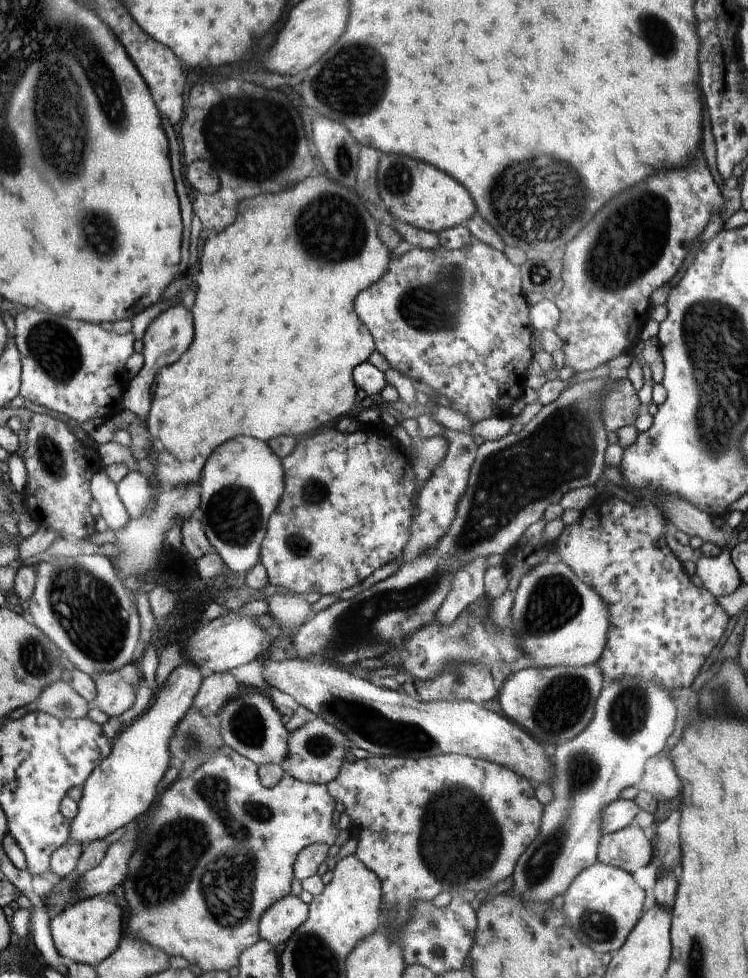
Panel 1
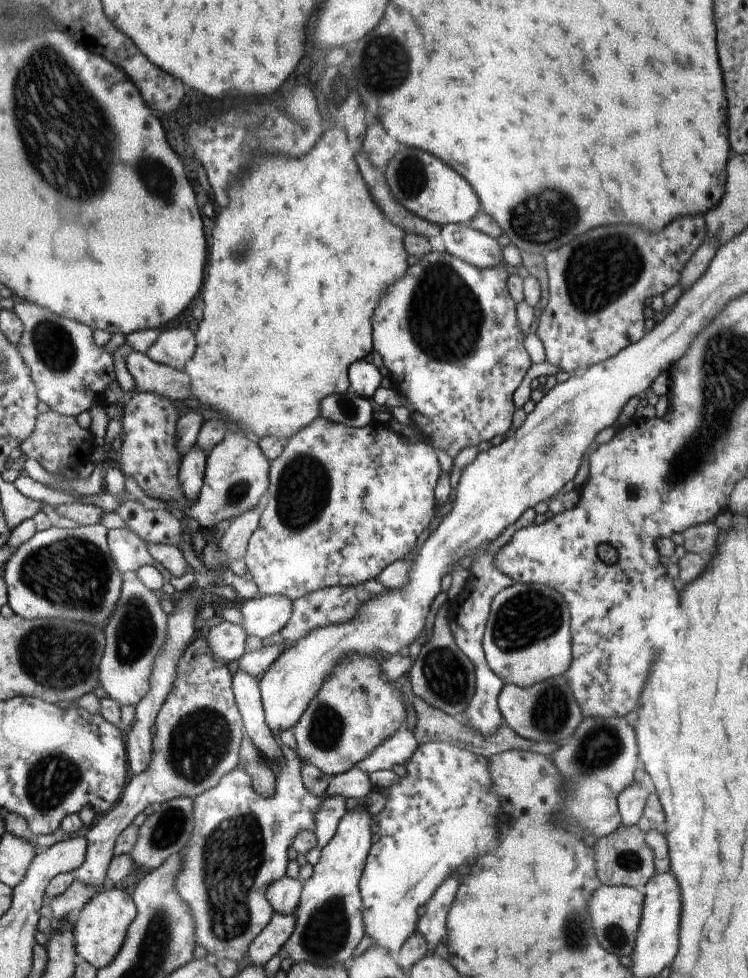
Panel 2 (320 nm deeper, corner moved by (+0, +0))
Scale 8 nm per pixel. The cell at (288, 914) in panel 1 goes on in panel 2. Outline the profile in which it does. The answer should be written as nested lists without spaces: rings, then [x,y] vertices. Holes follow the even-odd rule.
[[[285,876],[267,888],[267,901],[275,913],[294,914],[302,892],[303,882]]]

